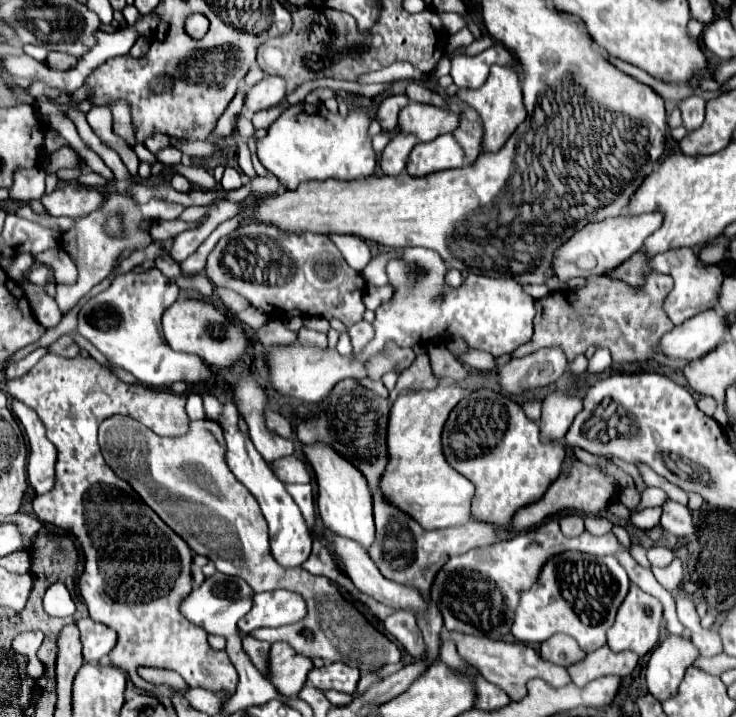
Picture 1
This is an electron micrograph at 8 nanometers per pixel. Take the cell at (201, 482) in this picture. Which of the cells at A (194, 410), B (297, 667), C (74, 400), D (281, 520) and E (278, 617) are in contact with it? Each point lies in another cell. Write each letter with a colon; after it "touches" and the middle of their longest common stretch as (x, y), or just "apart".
A: touches (197, 419)
B: touches (292, 648)
C: touches (129, 481)
D: touches (256, 501)
E: touches (286, 624)

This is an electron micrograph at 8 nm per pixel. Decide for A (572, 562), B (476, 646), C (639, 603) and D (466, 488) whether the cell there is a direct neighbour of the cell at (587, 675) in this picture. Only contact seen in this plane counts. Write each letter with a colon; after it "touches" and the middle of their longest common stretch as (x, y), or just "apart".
A: touches (595, 649)
B: touches (568, 673)
C: touches (624, 650)
D: apart

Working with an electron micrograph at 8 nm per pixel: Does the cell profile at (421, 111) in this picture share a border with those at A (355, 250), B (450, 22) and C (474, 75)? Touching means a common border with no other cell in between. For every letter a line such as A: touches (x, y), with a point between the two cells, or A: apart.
A: apart
B: apart
C: apart

